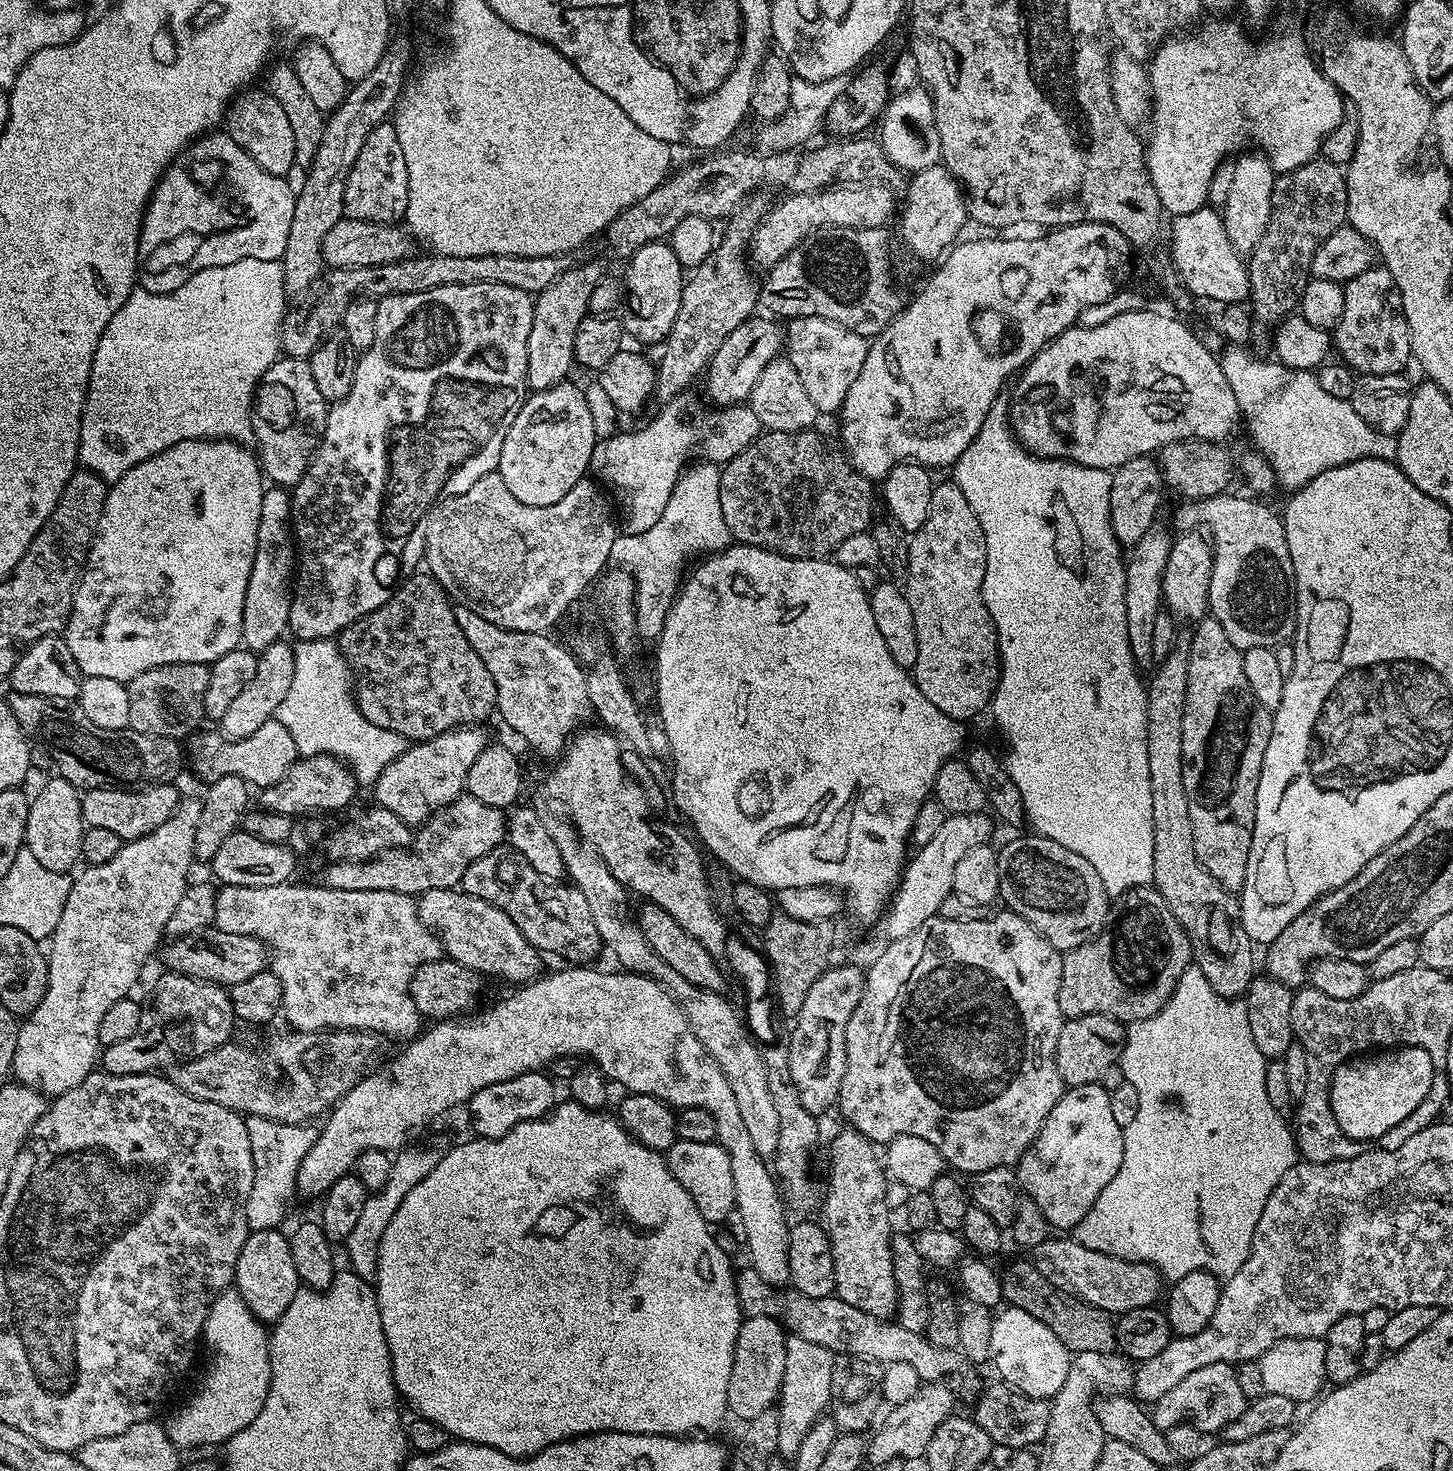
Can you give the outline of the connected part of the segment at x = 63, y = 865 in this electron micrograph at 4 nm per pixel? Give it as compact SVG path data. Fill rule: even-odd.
M56 774L53 777L53 780L48 780L41 786L37 796L31 797L24 842L30 854L34 854L34 858L46 866L46 870L71 873L72 867L82 860L80 851L86 827L80 805L82 792L63 776Z

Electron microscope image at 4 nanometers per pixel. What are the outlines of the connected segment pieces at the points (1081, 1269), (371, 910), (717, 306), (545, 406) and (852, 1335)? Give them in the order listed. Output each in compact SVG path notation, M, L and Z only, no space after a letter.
M1071 1237L1045 1240L1035 1249L1034 1256L1040 1272L1049 1277L1053 1287L1069 1292L1109 1314L1151 1307L1157 1301L1155 1299L1162 1285L1162 1277L1152 1264L1102 1254L1082 1246Z
M289 882L278 886L230 886L223 885L216 894L215 927L226 934L250 934L258 938L270 953L270 971L282 982L282 1016L288 1019L298 1032L322 1032L325 1030L355 1030L371 1032L384 1036L404 1036L412 1038L421 1031L422 1017L414 1006L412 997L412 979L417 970L426 962L441 959L442 945L440 937L428 929L418 918L416 900L411 896L394 890L334 890L312 884Z
M744 206L727 221L728 229L718 240L716 254L716 280L720 284L712 284L712 272L708 268L700 268L696 276L687 277L682 290L682 306L678 306L678 318L674 318L674 326L670 326L668 339L663 341L664 353L660 362L655 365L656 385L655 399L667 402L681 392L687 391L696 378L703 373L712 361L712 355L722 346L722 342L738 326L753 319L755 308L758 308L761 285L750 284L750 276L744 270L746 253L752 243L752 233L762 219L762 212L756 208Z
M565 382L541 392L532 392L520 405L514 422L510 422L510 430L506 430L498 469L502 482L506 482L510 494L514 494L518 502L526 502L526 506L554 506L554 502L566 498L566 494L574 490L578 481L585 479L597 439L594 418L590 418L583 387L575 388L572 382Z
M744 1266L741 1272L739 1269L735 1277L740 1310L745 1317L775 1316L795 1335L806 1338L808 1342L815 1342L817 1346L826 1346L838 1356L873 1360L875 1364L881 1366L894 1362L910 1362L910 1366L918 1370L920 1381L948 1381L951 1387L959 1395L961 1392L969 1402L975 1401L981 1395L980 1376L972 1369L975 1367L966 1359L963 1352L956 1348L934 1346L924 1332L906 1330L906 1326L872 1316L869 1312L858 1310L858 1306L850 1306L850 1302L842 1302L842 1298L838 1298L835 1294L810 1298L791 1286L783 1290L774 1289L759 1276L758 1270L754 1270L751 1266Z

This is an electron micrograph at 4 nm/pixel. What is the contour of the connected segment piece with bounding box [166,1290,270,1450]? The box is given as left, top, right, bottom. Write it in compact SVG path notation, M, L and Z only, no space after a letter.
M235 1290L221 1292L210 1306L204 1323L202 1344L212 1351L208 1373L200 1389L166 1420L168 1436L181 1450L200 1448L203 1444L223 1445L238 1430L258 1418L270 1390L269 1329L261 1324L250 1306Z

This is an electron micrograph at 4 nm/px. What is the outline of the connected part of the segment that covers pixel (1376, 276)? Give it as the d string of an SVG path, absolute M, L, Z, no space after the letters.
M1382 266L1367 268L1344 284L1342 318L1334 329L1339 359L1360 376L1403 373L1412 360L1412 335L1394 278Z

